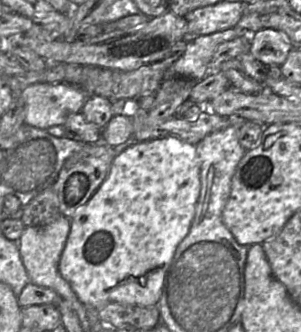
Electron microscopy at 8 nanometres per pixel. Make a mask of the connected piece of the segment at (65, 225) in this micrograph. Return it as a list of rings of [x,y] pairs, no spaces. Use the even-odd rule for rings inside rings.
[[[62,215],[54,222],[45,226],[25,227],[22,236],[18,240],[18,246],[23,265],[27,271],[30,282],[38,286],[54,290],[62,299],[68,301],[77,312],[77,305],[79,305],[80,300],[70,284],[58,271],[59,261],[70,231],[70,219]]]

